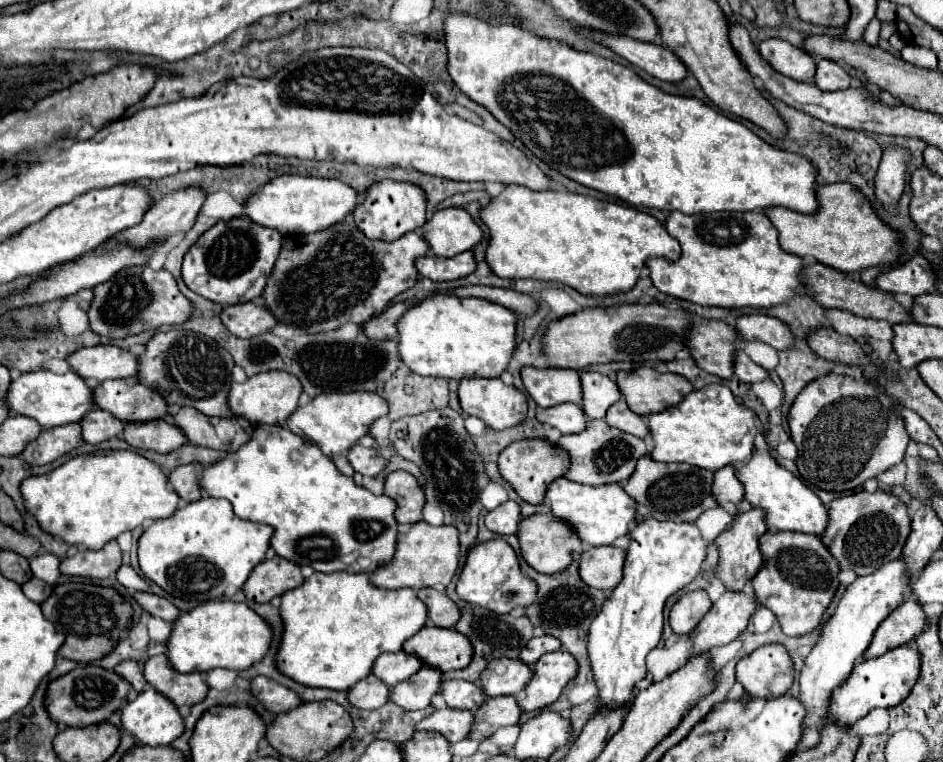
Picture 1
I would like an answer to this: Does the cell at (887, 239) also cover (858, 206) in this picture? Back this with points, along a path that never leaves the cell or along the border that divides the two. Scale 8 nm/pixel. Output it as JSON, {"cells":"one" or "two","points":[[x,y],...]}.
{"cells":"one","points":[[869,222]]}

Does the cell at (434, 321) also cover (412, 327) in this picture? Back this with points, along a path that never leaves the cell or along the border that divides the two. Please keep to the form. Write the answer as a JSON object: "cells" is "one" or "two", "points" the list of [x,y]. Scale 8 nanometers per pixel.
{"cells":"one","points":[[421,322]]}

